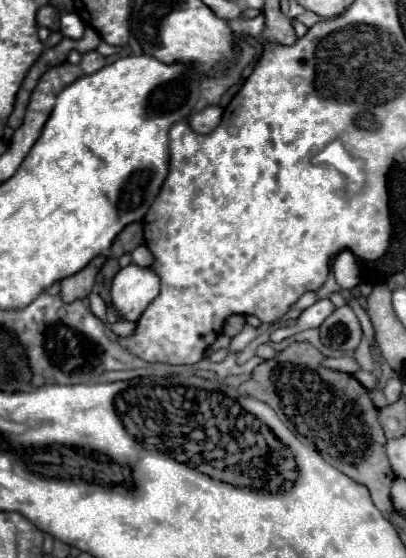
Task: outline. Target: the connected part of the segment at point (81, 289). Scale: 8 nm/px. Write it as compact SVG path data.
M97 256L97 258L93 258L93 262L89 262L89 266L85 266L83 270L79 270L73 276L61 280L63 302L75 302L79 298L87 298L93 290L95 278L97 278L103 262L105 262L105 256Z

